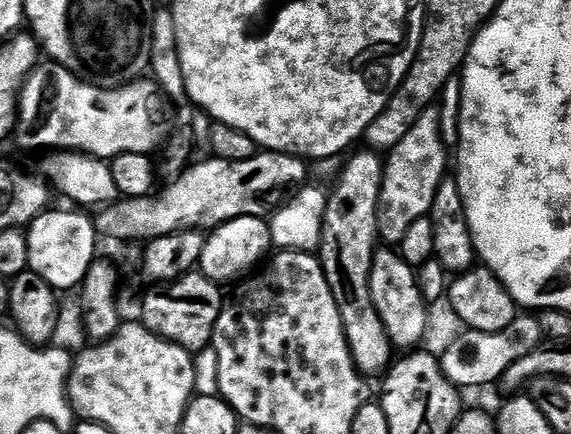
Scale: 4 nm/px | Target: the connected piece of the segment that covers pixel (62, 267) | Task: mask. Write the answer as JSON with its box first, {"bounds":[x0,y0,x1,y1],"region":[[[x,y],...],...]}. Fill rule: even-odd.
{"bounds":[25,210,100,290],"region":[[[47,210],[25,229],[28,242],[29,271],[35,272],[54,290],[60,288],[77,289],[85,278],[89,266],[96,259],[94,247],[100,243],[100,237],[94,227],[94,221],[85,211],[54,212]]]}

